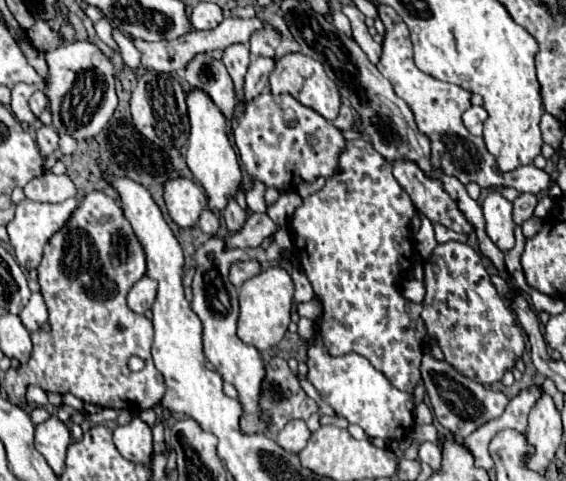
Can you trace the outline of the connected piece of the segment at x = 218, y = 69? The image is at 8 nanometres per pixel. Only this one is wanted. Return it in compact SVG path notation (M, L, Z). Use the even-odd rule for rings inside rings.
M198 53L190 59L190 63L184 69L184 79L190 87L204 91L216 107L226 117L226 131L232 135L232 113L236 107L234 99L234 85L232 79L220 59L214 59L210 53Z

